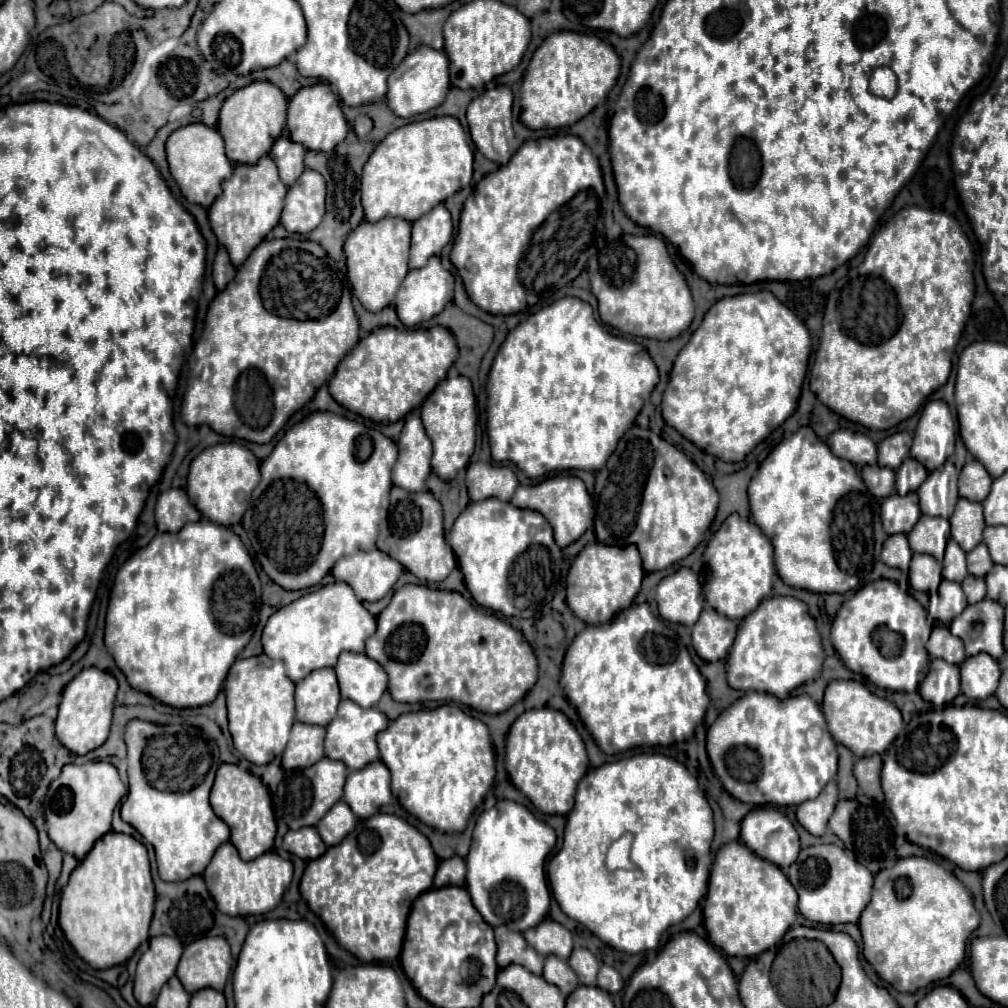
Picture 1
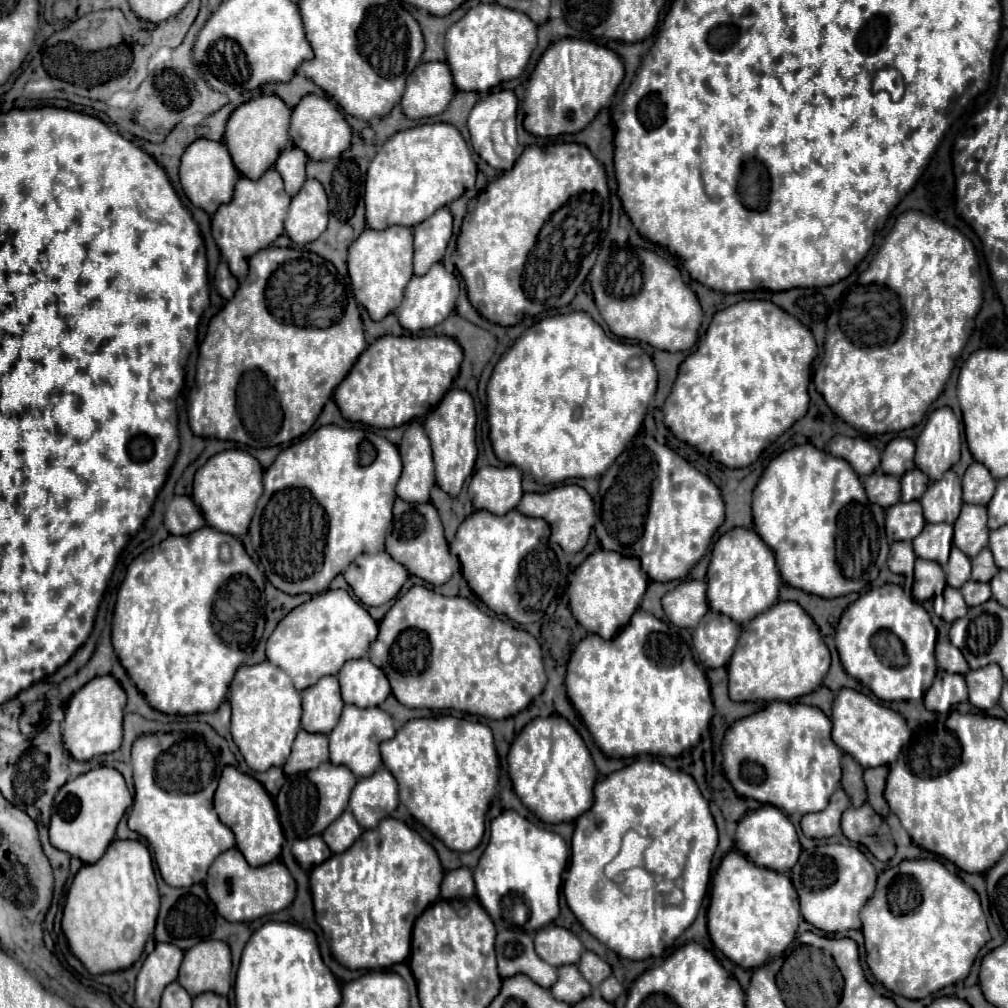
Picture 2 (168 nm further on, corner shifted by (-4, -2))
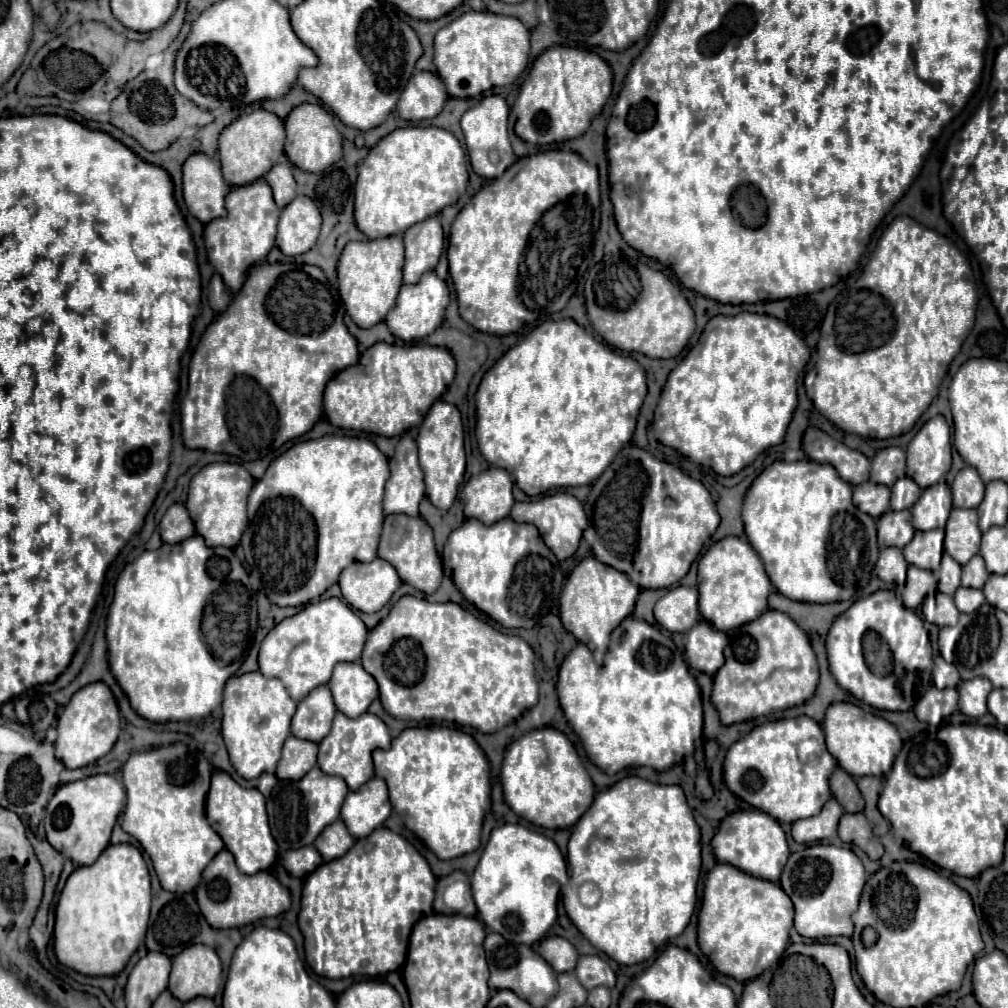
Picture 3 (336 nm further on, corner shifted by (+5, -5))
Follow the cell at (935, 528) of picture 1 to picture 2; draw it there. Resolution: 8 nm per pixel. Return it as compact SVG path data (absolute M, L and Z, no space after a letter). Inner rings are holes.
M927 523L923 527L923 533L919 533L919 537L915 537L913 541L917 557L935 561L941 567L947 565L951 545L953 545L953 525L947 523L935 523L935 525Z

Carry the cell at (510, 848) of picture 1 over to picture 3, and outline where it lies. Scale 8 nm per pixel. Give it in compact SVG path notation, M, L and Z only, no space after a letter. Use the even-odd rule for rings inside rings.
M502 824L490 832L490 840L472 874L470 886L478 918L488 930L502 932L506 940L534 944L556 922L558 892L566 880L566 862L554 840L522 824Z

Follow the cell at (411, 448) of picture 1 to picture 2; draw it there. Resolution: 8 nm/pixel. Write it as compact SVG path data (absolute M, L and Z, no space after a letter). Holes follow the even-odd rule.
M409 423L399 445L403 457L403 473L397 483L397 497L403 501L429 501L429 491L435 485L431 443L421 423Z

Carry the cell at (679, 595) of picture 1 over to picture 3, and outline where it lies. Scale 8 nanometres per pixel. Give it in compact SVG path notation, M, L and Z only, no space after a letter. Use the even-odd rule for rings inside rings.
M678 586L662 596L654 606L658 624L670 632L688 632L698 620L698 590Z

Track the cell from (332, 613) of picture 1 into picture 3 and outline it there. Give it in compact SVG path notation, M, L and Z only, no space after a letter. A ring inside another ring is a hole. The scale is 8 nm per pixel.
M340 598L306 604L298 614L282 620L268 632L258 654L260 672L280 678L297 707L302 696L330 680L332 668L338 662L356 662L360 658L366 636L368 628L364 622Z

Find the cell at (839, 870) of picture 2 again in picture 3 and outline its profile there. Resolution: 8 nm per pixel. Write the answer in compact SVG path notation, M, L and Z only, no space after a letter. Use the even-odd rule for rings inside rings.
M816 844L802 852L790 854L780 878L780 886L796 908L794 928L806 938L852 936L850 914L858 908L864 882L866 872L860 858L850 848L838 848L832 844Z

